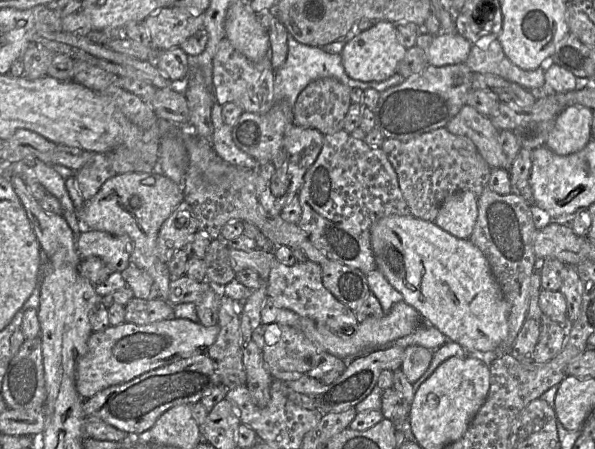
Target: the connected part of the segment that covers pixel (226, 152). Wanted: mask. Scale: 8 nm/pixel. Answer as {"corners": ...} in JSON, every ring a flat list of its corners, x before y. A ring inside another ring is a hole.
{"corners":[[216,100,212,108,211,118,214,133,210,144,216,154,234,166,258,170,257,161,235,145,232,138,233,128,225,123,222,106]]}

